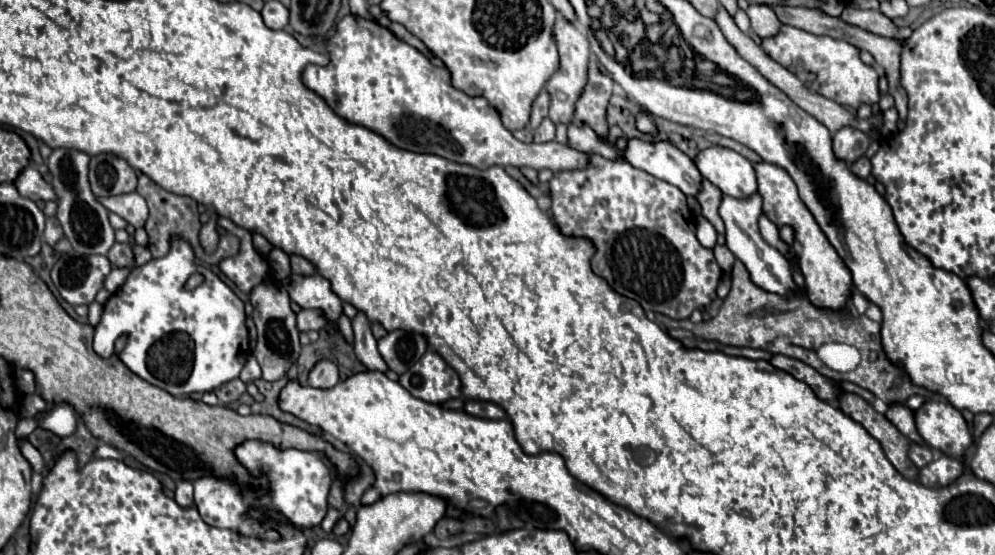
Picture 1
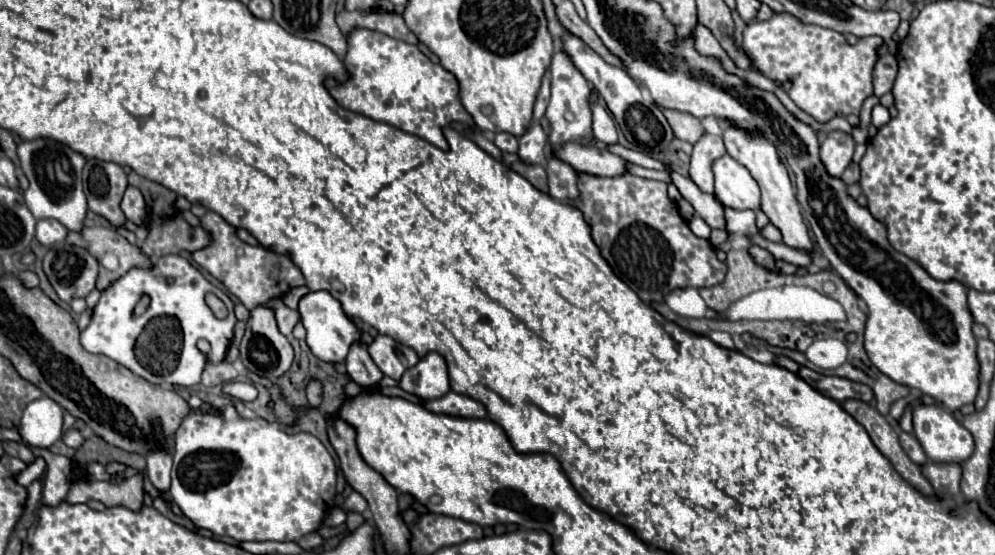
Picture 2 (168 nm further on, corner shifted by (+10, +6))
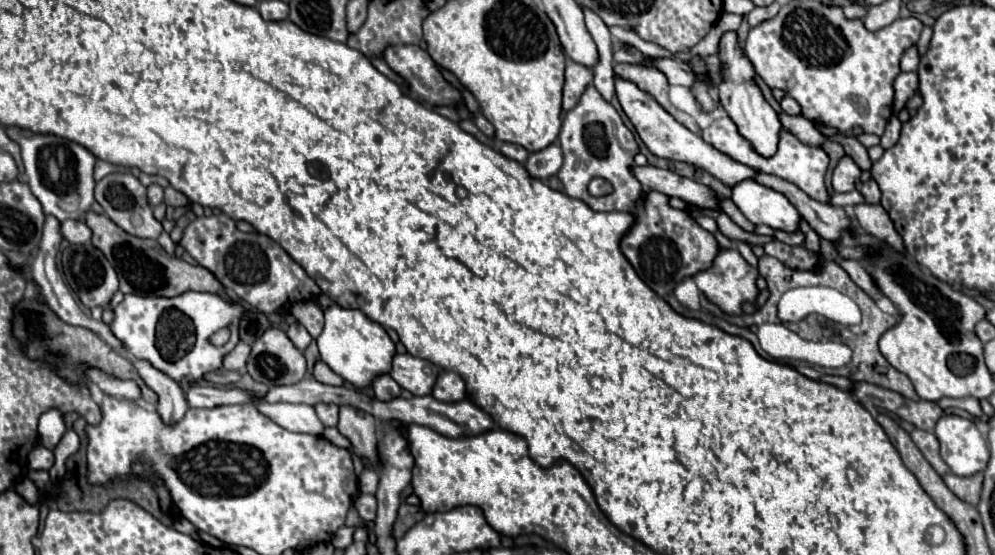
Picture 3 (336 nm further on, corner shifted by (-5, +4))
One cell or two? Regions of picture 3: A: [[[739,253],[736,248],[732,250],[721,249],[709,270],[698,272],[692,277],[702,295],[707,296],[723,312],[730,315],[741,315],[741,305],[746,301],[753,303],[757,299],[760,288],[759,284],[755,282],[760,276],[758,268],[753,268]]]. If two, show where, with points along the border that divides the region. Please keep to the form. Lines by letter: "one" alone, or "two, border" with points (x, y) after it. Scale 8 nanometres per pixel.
A: one

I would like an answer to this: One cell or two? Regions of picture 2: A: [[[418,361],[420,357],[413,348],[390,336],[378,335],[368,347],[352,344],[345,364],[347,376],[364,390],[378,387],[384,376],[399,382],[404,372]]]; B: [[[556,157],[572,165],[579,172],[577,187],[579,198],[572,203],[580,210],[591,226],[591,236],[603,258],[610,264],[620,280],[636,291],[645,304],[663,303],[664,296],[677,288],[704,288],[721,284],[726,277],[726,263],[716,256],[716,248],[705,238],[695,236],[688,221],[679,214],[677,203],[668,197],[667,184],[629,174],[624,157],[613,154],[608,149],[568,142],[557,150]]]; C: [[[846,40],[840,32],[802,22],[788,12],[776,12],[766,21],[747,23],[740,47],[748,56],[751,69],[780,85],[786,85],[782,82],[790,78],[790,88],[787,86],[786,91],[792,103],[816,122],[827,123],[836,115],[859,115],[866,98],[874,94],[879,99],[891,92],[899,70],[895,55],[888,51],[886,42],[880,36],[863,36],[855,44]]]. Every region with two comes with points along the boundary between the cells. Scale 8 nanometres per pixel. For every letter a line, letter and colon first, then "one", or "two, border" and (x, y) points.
A: two, border (367, 347), (367, 354), (384, 375)
B: two, border (579, 173), (592, 173), (599, 176), (628, 174)
C: two, border (885, 44), (879, 48), (878, 58), (872, 71), (873, 93)

